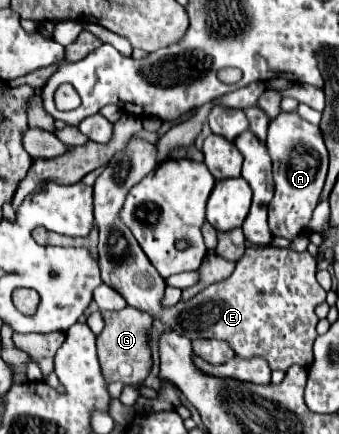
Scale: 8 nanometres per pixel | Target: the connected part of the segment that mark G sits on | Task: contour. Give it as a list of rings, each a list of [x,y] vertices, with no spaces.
[[[125,307],[121,311],[101,311],[101,313],[105,319],[105,329],[97,337],[97,355],[105,381],[107,383],[121,381],[125,385],[143,383],[153,365],[151,345],[149,345],[153,317],[137,311],[135,307]]]

